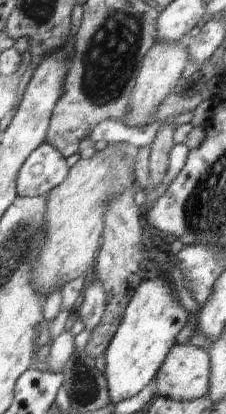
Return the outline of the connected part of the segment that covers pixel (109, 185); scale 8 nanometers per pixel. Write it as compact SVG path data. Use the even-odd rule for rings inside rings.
M128 143L108 144L105 149L97 151L91 158L80 158L74 166L70 168L68 177L48 193L47 210L45 213L45 242L41 249L41 254L33 262L35 277L33 284L35 288L42 292L46 297L52 293L56 285L62 282L61 288L72 279L93 272L95 259L101 246L101 235L104 227L104 216L113 200L123 191L133 188L135 180L135 164L138 149Z

